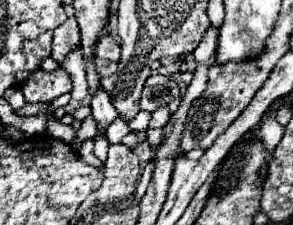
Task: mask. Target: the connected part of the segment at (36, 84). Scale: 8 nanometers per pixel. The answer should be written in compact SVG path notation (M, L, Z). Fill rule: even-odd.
M61 67L53 73L39 69L21 85L21 91L27 103L51 103L59 95L71 91L71 77Z

